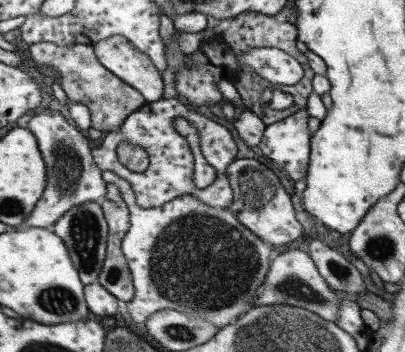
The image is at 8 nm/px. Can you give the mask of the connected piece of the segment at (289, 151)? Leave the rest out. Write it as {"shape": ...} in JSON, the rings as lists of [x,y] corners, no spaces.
{"shape":[[[306,107],[286,120],[267,126],[258,148],[262,154],[282,166],[296,181],[309,175],[311,139]]]}

